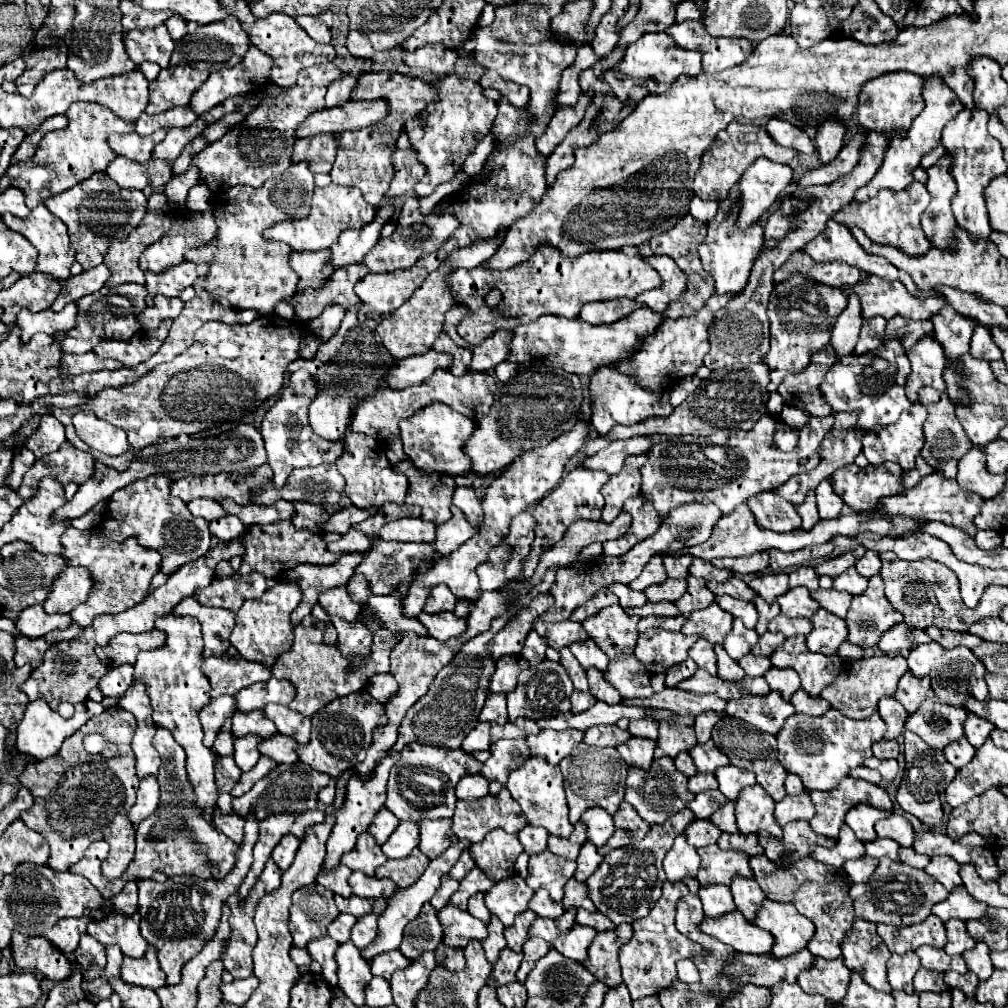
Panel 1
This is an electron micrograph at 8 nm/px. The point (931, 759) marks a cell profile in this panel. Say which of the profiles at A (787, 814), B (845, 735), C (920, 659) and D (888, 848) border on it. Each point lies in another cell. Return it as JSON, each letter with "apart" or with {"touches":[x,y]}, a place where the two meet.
{"A":"apart","B":"apart","C":"apart","D":"apart"}

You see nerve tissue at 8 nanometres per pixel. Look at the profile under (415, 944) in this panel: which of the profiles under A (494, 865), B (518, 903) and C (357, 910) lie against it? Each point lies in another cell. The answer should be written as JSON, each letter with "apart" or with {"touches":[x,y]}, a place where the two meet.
{"A":"apart","B":"apart","C":"apart"}

